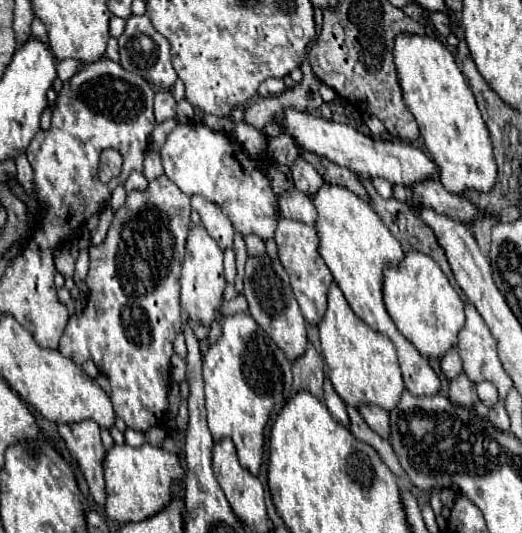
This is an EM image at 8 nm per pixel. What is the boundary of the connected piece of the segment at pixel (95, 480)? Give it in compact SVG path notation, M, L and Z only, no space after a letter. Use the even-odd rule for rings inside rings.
M82 420L74 424L58 424L58 434L64 440L66 450L82 470L90 494L98 508L104 508L104 476L100 470L100 458L104 458L104 446L100 442L100 428L94 420Z

